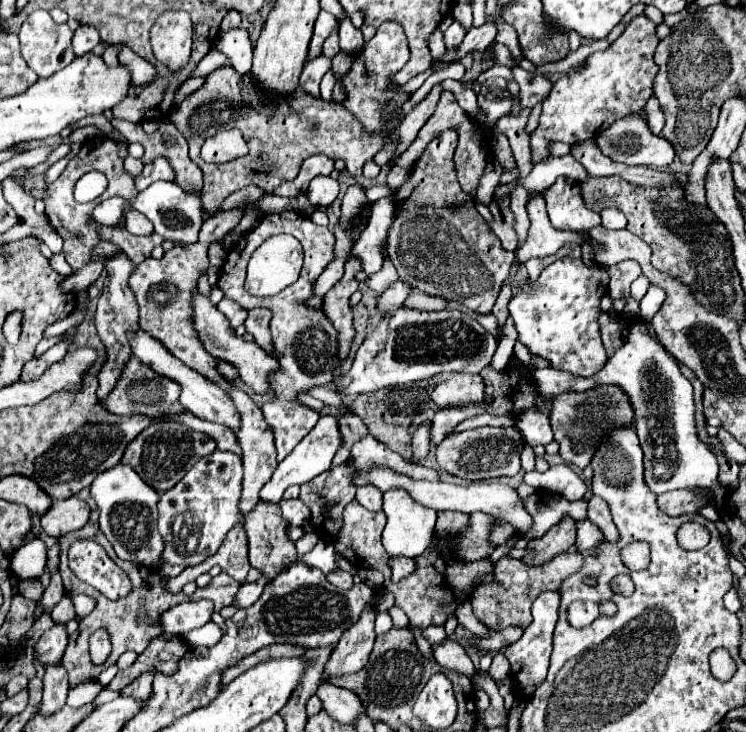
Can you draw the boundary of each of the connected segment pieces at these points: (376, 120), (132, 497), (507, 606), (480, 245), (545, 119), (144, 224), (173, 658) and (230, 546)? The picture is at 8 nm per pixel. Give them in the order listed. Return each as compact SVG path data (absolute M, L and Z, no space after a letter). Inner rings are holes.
M385 22L381 24L381 30L377 30L373 40L365 44L363 52L357 54L351 72L343 76L343 84L347 92L347 100L343 102L343 106L351 110L363 122L363 126L367 126L367 130L379 130L383 118L381 108L387 106L389 110L395 110L395 106L403 106L403 102L409 98L409 94L389 90L391 86L389 74L399 72L407 64L407 60L409 60L409 46L403 28L395 22Z
M117 464L115 468L99 474L91 484L91 496L99 506L99 528L113 544L117 558L129 560L141 566L161 566L161 552L163 552L163 538L157 532L157 502L159 494L143 482L135 470L129 466Z
M565 552L557 558L553 558L551 564L543 566L525 566L517 558L503 556L495 564L493 580L485 586L479 586L471 598L473 614L487 626L495 626L495 630L501 630L503 626L523 626L527 628L531 624L531 602L545 590L557 590L559 582L563 582L569 574L577 572L583 564L583 556L577 552Z
M445 130L437 138L433 138L421 158L413 164L409 178L403 186L393 194L397 204L397 216L391 222L387 234L387 252L393 266L399 272L399 278L429 296L439 296L449 302L455 302L457 308L473 312L473 314L489 314L495 304L495 296L499 296L503 280L509 276L509 268L515 260L515 254L503 250L499 242L495 242L493 234L487 234L487 226L483 226L485 218L477 212L473 194L465 194L455 178L453 152L457 148L457 130ZM425 208L431 216L417 216L413 210Z
M633 18L625 32L613 42L611 48L595 52L585 60L585 68L571 72L553 84L553 90L543 100L543 112L539 126L531 132L531 162L541 162L549 156L551 142L575 144L593 138L597 132L609 128L615 120L637 114L647 118L645 104L651 98L651 82L657 74L653 52L659 40L655 36L655 24L645 18Z
M135 210L127 212L125 230L127 230L129 234L139 234L139 236L149 236L149 234L153 234L151 222L149 222L143 214L139 214L139 212L135 212Z
M159 636L149 644L149 648L137 658L137 662L129 670L119 670L119 674L107 688L113 692L121 692L127 684L137 680L151 666L155 672L173 676L177 672L179 660L185 656L185 652L187 652L187 646L179 636L169 636L169 638Z
M243 520L229 530L223 546L215 552L215 556L207 558L205 562L201 562L197 566L191 566L185 572L181 572L179 576L171 578L167 590L179 592L183 584L195 582L195 578L199 574L209 572L213 566L221 566L223 572L227 572L237 582L245 580L251 566L249 566L249 558L247 558L247 534L245 534L245 528L243 528Z

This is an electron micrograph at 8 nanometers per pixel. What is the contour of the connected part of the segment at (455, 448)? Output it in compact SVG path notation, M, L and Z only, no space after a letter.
M517 426L511 428L475 428L465 430L459 434L447 436L443 442L435 446L435 458L439 468L445 472L475 482L487 478L501 478L501 476L515 476L521 470L519 454L523 448L523 436Z

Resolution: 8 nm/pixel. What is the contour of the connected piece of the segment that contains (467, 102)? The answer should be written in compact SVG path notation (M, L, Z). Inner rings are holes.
M446 79L441 82L443 89L451 91L461 108L468 114L479 110L477 95L472 89L465 89L459 81Z

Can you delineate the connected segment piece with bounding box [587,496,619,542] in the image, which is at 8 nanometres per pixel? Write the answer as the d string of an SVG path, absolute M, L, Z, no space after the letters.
M593 496L588 502L587 518L603 530L605 540L609 540L609 542L619 540L619 532L615 530L611 512L607 510L605 501L599 496Z

